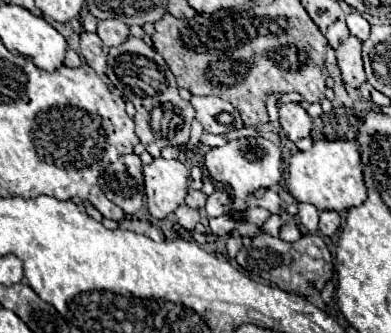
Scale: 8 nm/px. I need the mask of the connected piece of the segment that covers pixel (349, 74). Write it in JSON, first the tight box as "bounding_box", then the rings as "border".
{"bounding_box":[336,37,366,89],"border":[[[348,37],[336,51],[338,57],[338,67],[342,71],[342,79],[344,85],[358,89],[366,77],[364,77],[364,67],[362,67],[362,55],[360,55],[360,47],[362,43],[358,43],[358,39]]]}

